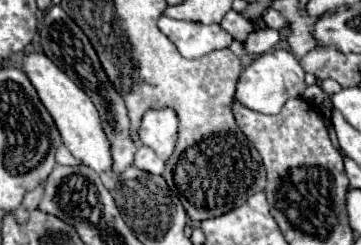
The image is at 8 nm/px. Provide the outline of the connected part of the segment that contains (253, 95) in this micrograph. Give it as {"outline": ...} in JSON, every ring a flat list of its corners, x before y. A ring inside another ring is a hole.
{"outline":[[284,48,260,54,258,58,254,58,250,62,250,66,244,68,244,72,240,74,240,80,236,84,236,102,240,102,242,106,254,110,254,112,262,112,262,114,278,114,282,104,290,98,298,98,302,96,306,84,304,84,304,70,298,64,298,60]]}

